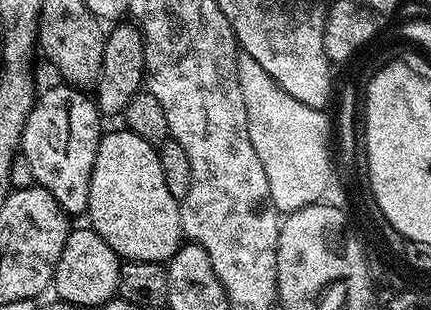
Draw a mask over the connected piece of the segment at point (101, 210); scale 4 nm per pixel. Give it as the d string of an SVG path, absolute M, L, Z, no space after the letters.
M126 128L115 130L112 134L104 133L100 137L97 160L93 164L93 176L89 180L86 217L91 218L90 229L98 232L101 240L105 240L105 244L109 244L109 248L113 248L113 252L118 254L120 259L128 262L133 260L149 260L164 264L170 262L184 241L179 204L180 199L175 198L165 184L156 147L141 140L141 136Z

